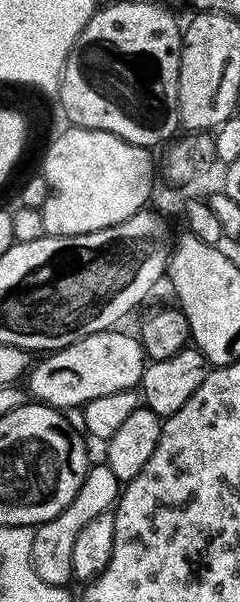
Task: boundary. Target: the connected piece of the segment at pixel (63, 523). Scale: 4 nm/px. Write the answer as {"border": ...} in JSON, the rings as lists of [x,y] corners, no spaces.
{"border":[[[105,464],[91,465],[84,476],[84,484],[80,484],[80,492],[76,492],[72,504],[68,504],[64,512],[60,512],[52,520],[43,522],[34,530],[30,563],[32,568],[36,568],[36,576],[40,576],[44,584],[66,586],[71,581],[72,547],[76,545],[76,536],[80,533],[80,528],[84,528],[88,520],[107,513],[117,503],[119,497],[120,483],[116,476],[112,476],[112,468]]]}

